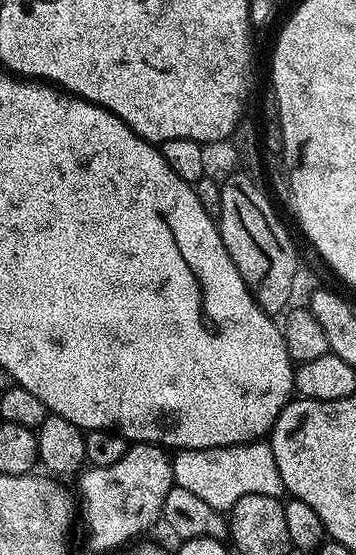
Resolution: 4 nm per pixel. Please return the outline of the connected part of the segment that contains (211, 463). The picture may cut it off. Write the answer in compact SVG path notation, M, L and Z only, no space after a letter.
M265 440L215 449L179 449L173 454L170 466L175 485L194 492L204 503L223 511L229 511L236 499L244 499L244 495L281 498L284 493L276 459Z

